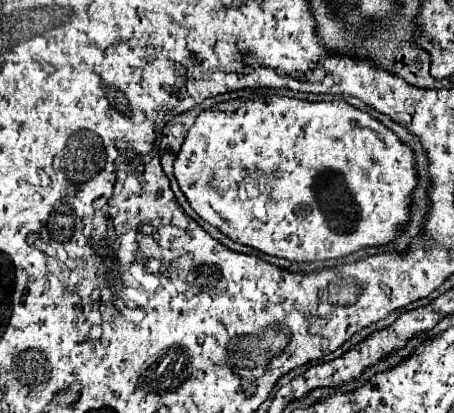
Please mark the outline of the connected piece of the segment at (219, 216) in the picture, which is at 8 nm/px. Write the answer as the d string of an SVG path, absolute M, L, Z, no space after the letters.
M273 95L269 99L249 99L249 101L225 101L207 111L203 111L195 125L189 129L185 143L175 157L175 179L185 193L193 211L215 225L221 233L231 237L237 243L255 247L263 253L285 257L289 261L317 261L317 259L335 259L349 255L367 245L383 245L395 239L397 235L397 217L407 217L409 211L409 195L417 183L415 159L411 147L403 145L393 131L389 131L381 121L373 119L369 113L355 109L353 105L335 99L335 101L307 101L297 98L279 97Z

